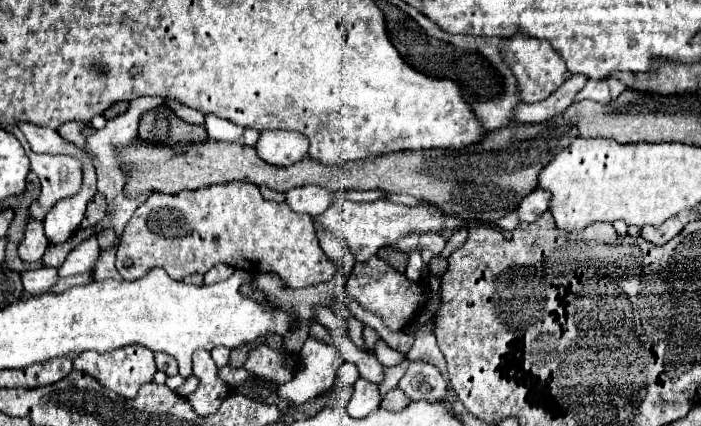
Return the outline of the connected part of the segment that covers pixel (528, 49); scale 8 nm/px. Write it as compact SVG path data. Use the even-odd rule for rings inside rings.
M512 36L512 38L502 42L500 50L502 50L502 56L504 56L506 64L512 68L514 76L518 78L522 102L544 100L564 82L564 72L566 72L564 60L560 58L560 54L556 54L552 50L550 42L528 38L528 36Z

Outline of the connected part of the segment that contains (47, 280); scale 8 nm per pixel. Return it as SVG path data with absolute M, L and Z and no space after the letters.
M56 268L30 270L24 272L22 278L24 278L24 290L28 294L40 294L40 292L48 292L58 282L58 270Z

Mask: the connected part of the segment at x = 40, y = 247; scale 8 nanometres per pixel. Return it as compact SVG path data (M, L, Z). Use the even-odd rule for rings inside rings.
M30 218L28 230L26 230L24 240L22 240L20 248L18 248L20 258L24 262L36 262L36 260L42 258L46 246L48 246L48 240L44 236L44 224L38 222L38 220L34 220L34 218Z

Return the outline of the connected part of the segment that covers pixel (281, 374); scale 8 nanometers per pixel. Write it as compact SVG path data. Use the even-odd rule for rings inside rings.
M260 344L258 348L250 350L244 370L250 374L264 378L268 382L274 382L276 386L282 386L284 382L290 382L294 378L294 370L286 360L286 354L282 350L274 350L268 344Z

